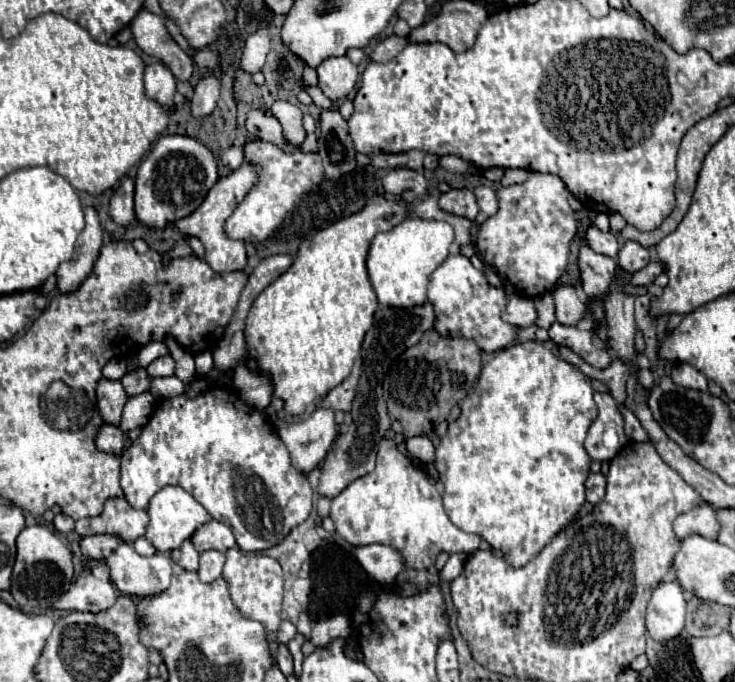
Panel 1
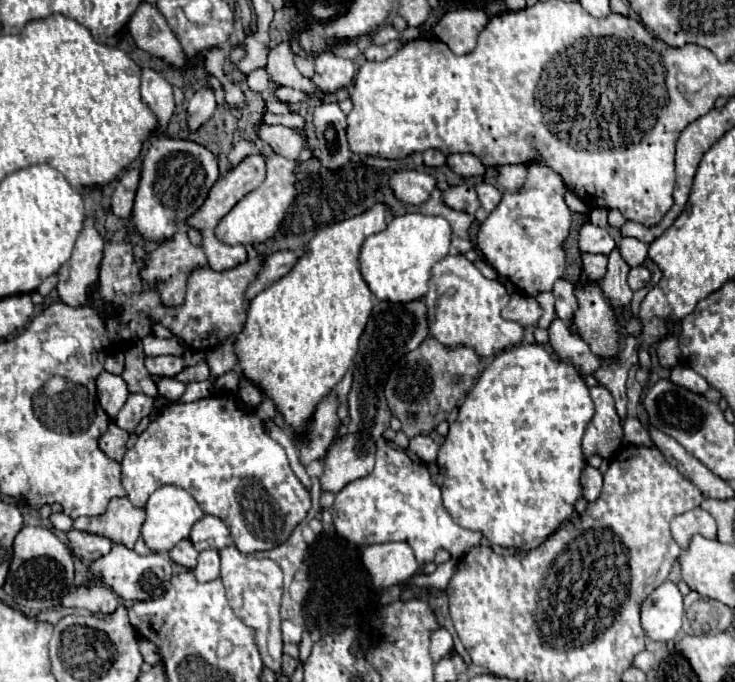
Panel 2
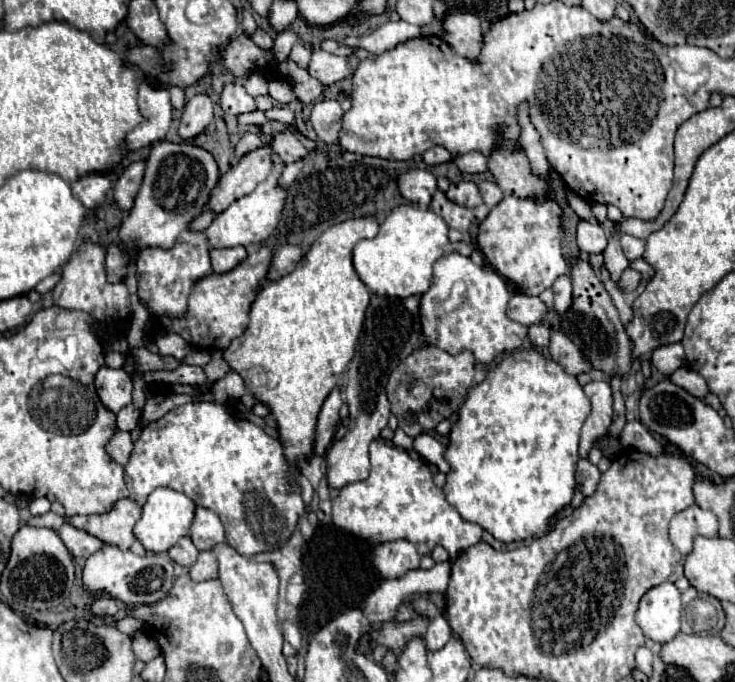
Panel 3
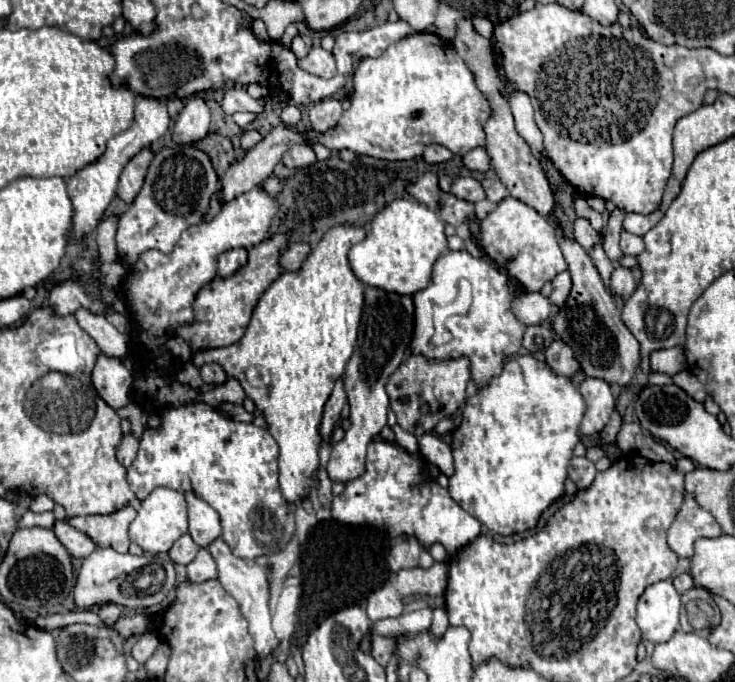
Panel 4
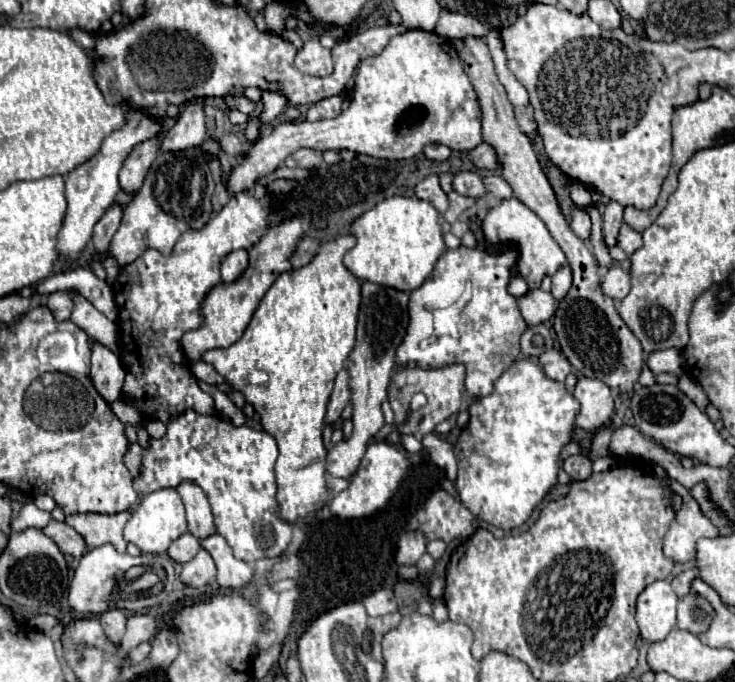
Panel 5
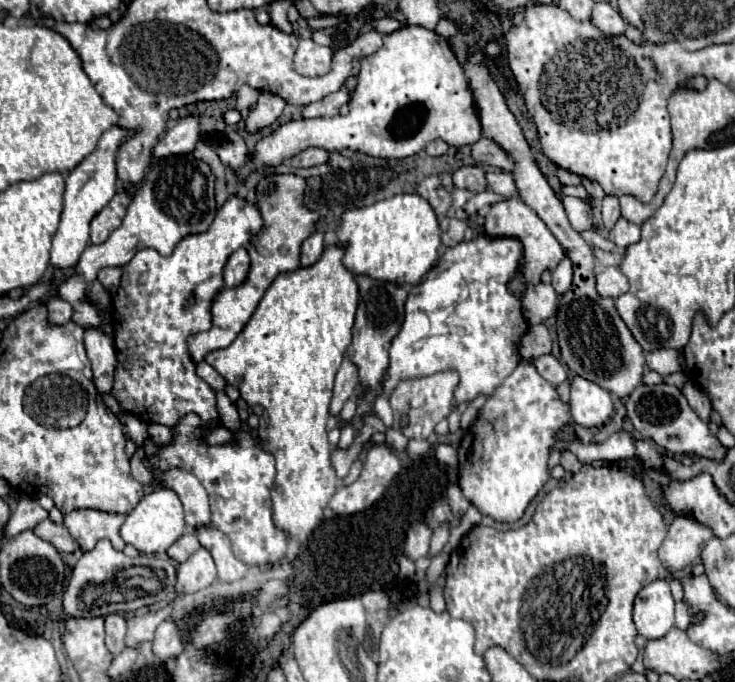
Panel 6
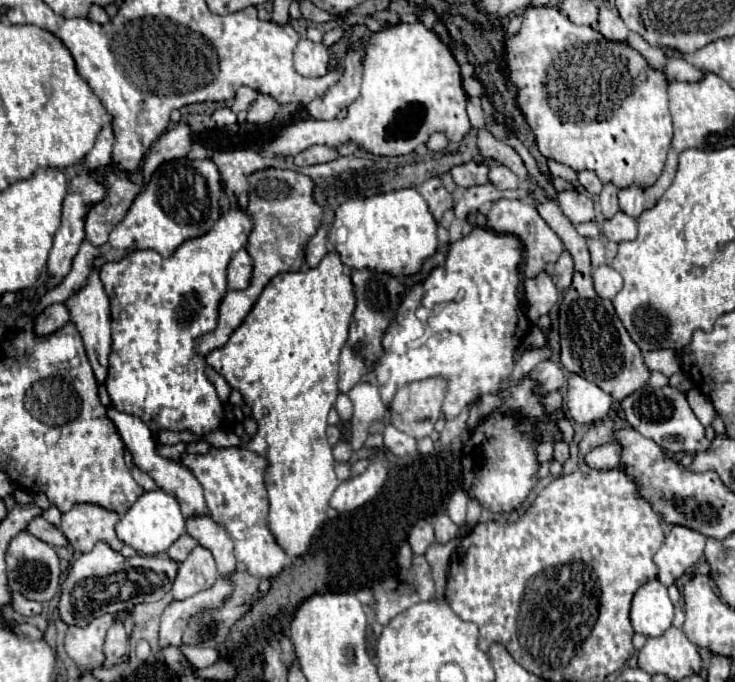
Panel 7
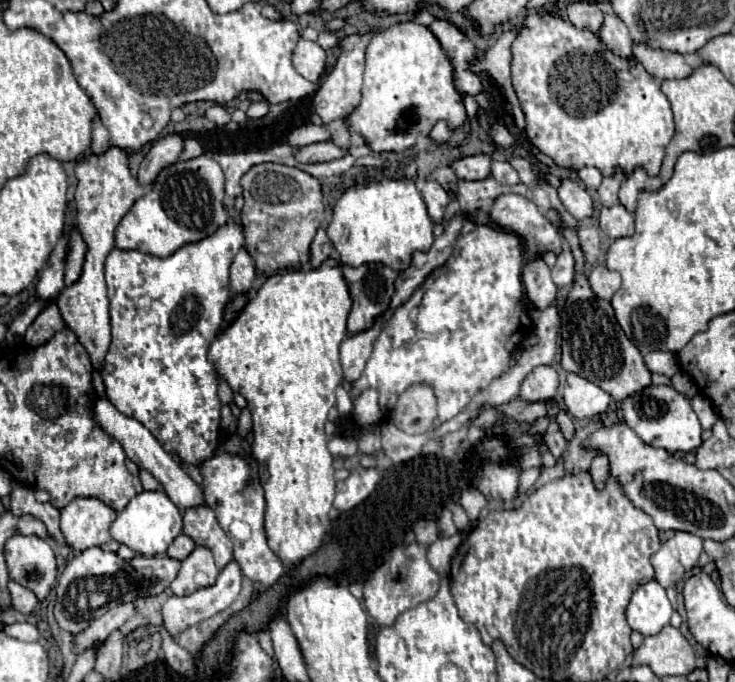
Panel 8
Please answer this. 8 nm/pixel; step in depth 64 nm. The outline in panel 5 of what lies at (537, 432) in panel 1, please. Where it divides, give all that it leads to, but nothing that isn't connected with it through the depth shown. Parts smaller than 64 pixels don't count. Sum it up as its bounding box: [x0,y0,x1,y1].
[454,358,580,530]

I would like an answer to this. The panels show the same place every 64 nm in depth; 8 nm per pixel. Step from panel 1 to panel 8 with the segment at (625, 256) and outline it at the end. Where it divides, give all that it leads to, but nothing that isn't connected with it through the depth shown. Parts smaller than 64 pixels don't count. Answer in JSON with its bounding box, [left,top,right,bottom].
[600,204,634,240]

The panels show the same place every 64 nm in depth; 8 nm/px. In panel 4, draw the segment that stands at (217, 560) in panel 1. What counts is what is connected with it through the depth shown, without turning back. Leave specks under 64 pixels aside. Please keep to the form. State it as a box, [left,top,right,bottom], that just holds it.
[188,548,218,584]

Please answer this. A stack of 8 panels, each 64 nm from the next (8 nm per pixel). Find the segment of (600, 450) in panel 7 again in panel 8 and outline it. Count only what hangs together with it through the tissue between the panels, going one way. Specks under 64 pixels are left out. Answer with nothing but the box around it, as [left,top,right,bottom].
[590,454,610,488]

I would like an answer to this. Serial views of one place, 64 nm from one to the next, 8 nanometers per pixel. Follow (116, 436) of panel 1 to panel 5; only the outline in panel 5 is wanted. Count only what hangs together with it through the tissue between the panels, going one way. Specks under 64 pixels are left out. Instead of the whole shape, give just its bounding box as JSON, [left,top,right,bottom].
[124,442,140,476]

